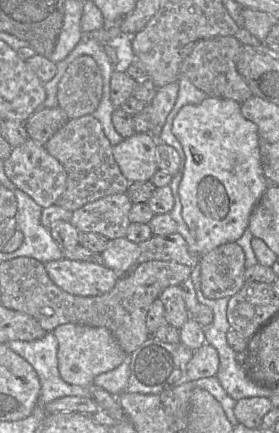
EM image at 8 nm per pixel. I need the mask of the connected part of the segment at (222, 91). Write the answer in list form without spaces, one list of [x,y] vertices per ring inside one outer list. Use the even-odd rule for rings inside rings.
[[[216,36],[200,40],[183,60],[180,67],[180,74],[186,75],[198,89],[205,92],[209,97],[233,99],[242,104],[253,96],[250,87],[236,67],[236,57],[241,51],[242,46],[240,41],[234,36]]]

